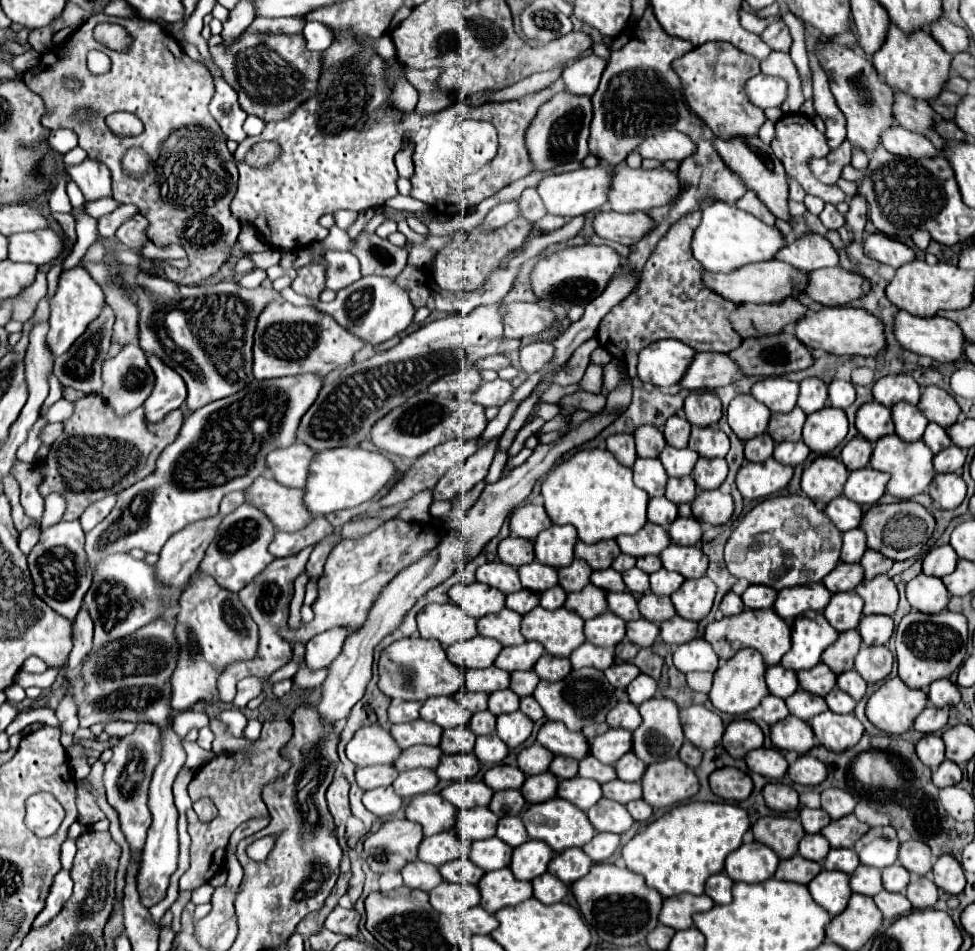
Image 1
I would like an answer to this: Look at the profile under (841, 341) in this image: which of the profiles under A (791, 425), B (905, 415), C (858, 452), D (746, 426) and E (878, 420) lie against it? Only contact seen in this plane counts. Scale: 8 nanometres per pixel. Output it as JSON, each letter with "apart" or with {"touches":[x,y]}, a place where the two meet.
{"A":"apart","B":"apart","C":"apart","D":"apart","E":"apart"}

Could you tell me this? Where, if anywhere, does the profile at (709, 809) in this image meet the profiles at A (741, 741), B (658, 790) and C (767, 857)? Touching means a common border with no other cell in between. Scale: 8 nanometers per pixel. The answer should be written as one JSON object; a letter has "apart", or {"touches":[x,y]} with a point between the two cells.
{"A":"apart","B":{"touches":[677,803]},"C":{"touches":[728,855]}}

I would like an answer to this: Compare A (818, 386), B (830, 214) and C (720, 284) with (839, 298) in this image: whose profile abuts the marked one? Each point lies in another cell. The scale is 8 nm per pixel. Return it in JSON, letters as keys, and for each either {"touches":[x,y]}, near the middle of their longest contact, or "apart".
{"A":"apart","B":"apart","C":{"touches":[805,286]}}

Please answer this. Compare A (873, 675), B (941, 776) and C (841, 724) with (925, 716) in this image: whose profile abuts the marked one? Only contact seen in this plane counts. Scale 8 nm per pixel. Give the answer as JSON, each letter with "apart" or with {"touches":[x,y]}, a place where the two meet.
{"A":"apart","B":"apart","C":"apart"}

